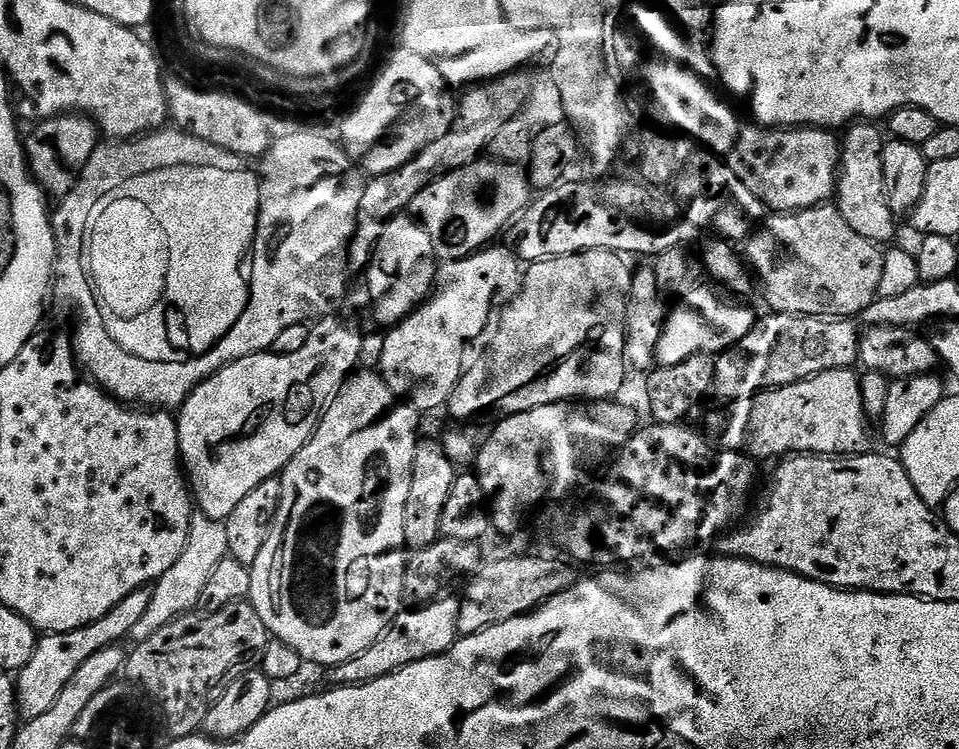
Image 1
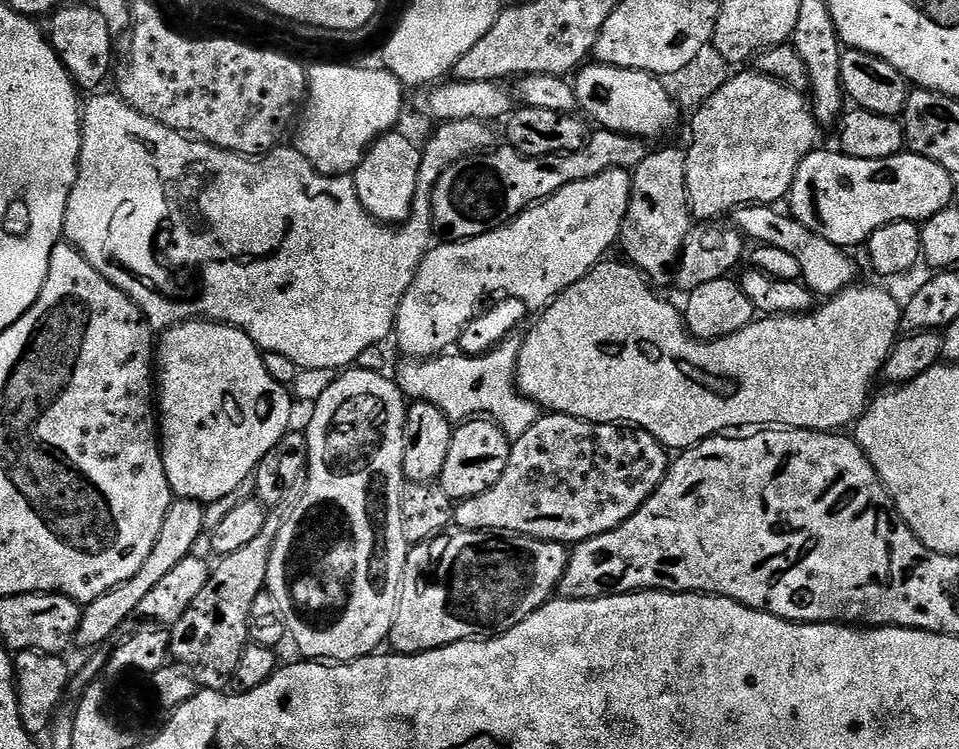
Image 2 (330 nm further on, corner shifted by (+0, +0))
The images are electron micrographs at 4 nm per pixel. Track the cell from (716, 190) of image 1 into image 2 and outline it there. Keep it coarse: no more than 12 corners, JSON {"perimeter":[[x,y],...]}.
{"perimeter":[[599,62],[574,76],[601,129],[649,142],[682,115],[661,77]]}

